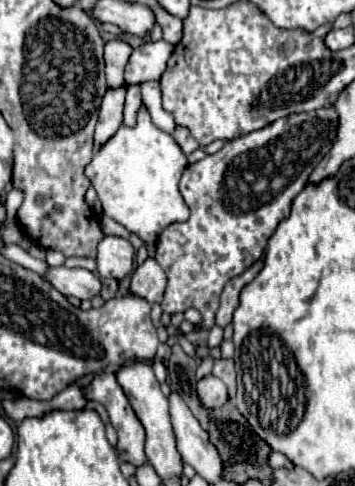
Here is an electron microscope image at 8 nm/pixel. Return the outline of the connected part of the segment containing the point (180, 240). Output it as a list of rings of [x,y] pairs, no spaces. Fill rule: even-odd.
[[[334,106],[298,112],[230,140],[220,152],[186,166],[180,192],[192,214],[188,222],[164,228],[156,242],[156,262],[168,276],[164,312],[196,308],[204,318],[202,328],[214,326],[224,284],[264,254],[268,238],[288,218],[292,200],[304,190],[316,162],[336,142],[336,132],[338,114]]]

